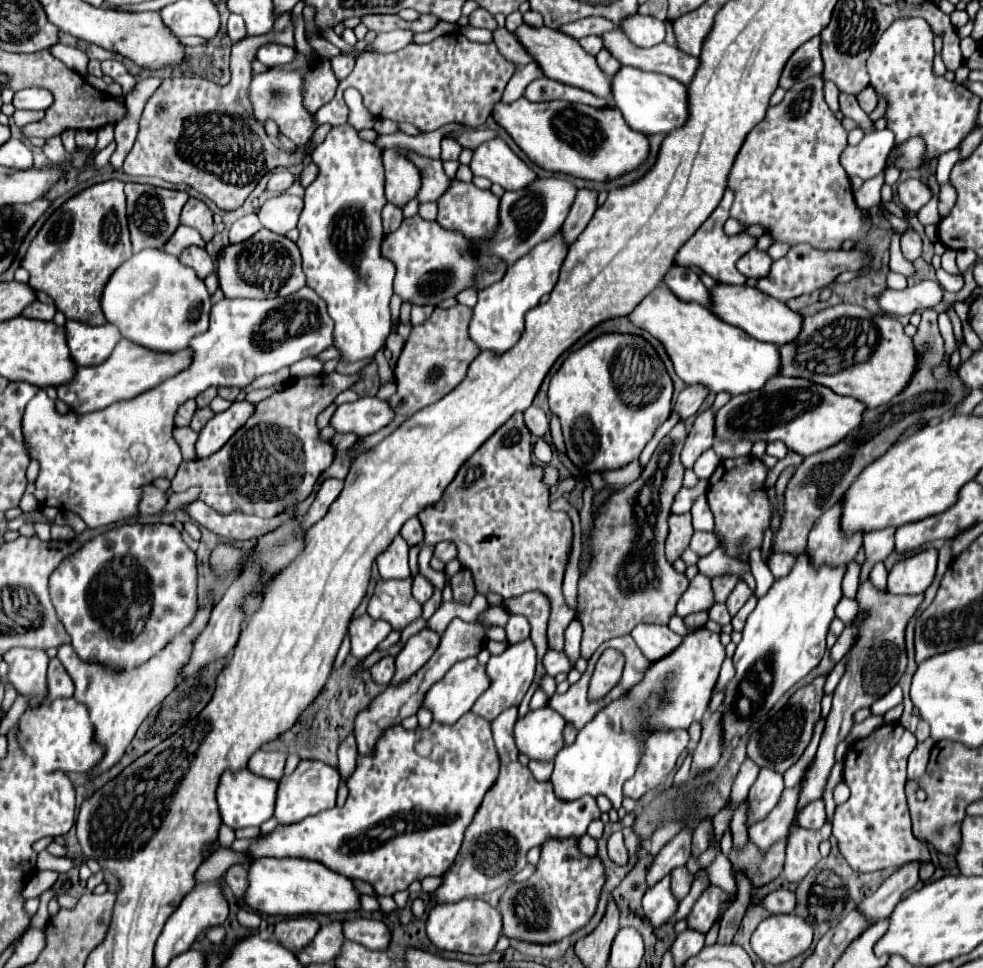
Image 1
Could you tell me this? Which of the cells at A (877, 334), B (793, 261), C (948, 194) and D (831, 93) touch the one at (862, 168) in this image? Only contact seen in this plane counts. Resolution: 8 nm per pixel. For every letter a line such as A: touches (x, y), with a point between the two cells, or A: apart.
A: apart
B: apart
C: apart
D: apart

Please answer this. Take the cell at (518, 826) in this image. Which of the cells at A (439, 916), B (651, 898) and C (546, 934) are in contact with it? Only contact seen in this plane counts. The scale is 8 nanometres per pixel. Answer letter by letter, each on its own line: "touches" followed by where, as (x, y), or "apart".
A: touches (461, 899)
B: apart
C: touches (559, 837)

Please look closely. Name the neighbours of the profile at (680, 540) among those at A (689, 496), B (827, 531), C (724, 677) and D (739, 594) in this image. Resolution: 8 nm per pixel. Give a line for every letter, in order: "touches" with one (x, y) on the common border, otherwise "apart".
A: touches (680, 514)
B: apart
C: apart
D: apart

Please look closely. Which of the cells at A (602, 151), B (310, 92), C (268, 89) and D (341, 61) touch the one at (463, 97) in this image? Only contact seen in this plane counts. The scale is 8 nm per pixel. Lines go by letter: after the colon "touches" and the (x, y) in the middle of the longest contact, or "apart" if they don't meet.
A: touches (494, 105)
B: touches (330, 99)
C: touches (313, 122)
D: touches (351, 71)

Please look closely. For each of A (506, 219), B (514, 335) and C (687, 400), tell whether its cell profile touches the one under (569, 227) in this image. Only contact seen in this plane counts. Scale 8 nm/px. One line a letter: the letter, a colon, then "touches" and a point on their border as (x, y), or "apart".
A: touches (569, 210)
B: touches (564, 238)
C: apart

